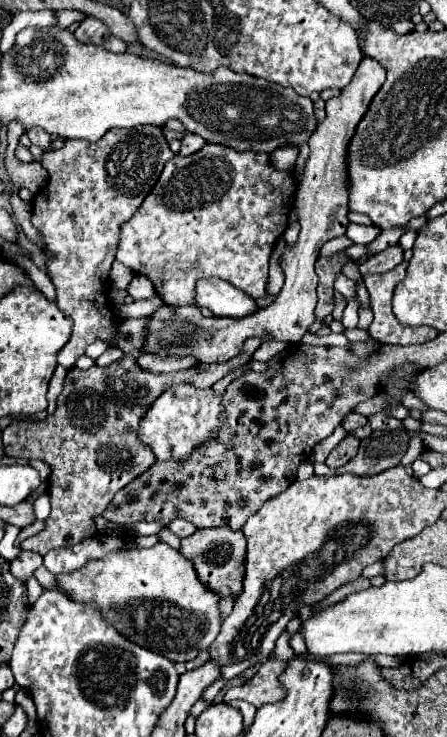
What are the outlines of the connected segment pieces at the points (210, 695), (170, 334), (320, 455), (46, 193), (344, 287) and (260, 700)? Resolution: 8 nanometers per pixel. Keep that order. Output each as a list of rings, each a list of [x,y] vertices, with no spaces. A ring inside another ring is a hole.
[[[224,678],[217,679],[212,685],[210,685],[202,694],[202,698],[208,703],[213,704],[215,697],[219,691],[227,684],[227,680]]]
[[[364,58],[352,78],[352,82],[342,88],[338,98],[326,102],[326,120],[318,124],[316,132],[312,134],[310,144],[310,158],[304,166],[304,174],[296,192],[294,212],[302,226],[296,244],[284,248],[280,256],[280,268],[284,272],[284,286],[280,294],[268,304],[260,308],[252,316],[244,318],[204,318],[198,306],[162,306],[158,312],[152,314],[144,352],[146,354],[160,354],[160,356],[188,356],[194,354],[200,364],[212,362],[228,362],[230,358],[238,356],[244,342],[252,336],[262,338],[264,332],[274,334],[276,340],[298,344],[308,328],[314,324],[314,308],[316,308],[316,286],[318,276],[314,272],[314,262],[320,254],[324,242],[342,236],[348,228],[348,144],[356,132],[356,124],[362,120],[372,96],[384,84],[384,68],[374,58]]]
[[[338,426],[338,428],[334,430],[334,434],[332,434],[328,440],[322,440],[322,442],[314,448],[310,460],[312,460],[312,462],[324,462],[326,456],[332,452],[332,448],[334,448],[344,436],[346,436],[346,430],[344,430],[342,426]]]
[[[138,126],[132,130],[114,128],[108,130],[96,144],[84,140],[66,140],[64,148],[44,154],[42,166],[48,170],[48,184],[32,200],[32,224],[40,232],[44,250],[52,254],[46,258],[46,270],[50,280],[56,286],[56,304],[62,308],[66,316],[74,320],[74,330],[66,346],[58,354],[58,364],[64,368],[72,368],[74,362],[84,354],[84,350],[96,342],[104,340],[108,346],[116,346],[116,334],[120,318],[114,318],[110,312],[108,290],[110,290],[110,266],[116,258],[116,248],[120,240],[120,228],[126,220],[134,216],[140,208],[158,176],[164,170],[164,164],[174,158],[174,152],[168,148],[168,142],[162,134],[160,126]],[[112,152],[112,178],[108,174],[108,158]]]
[[[340,274],[340,276],[336,278],[336,282],[334,282],[334,290],[340,292],[342,296],[348,296],[348,300],[350,300],[348,304],[350,304],[350,306],[356,304],[356,302],[354,302],[354,296],[356,296],[356,284],[354,284],[350,278],[346,278],[346,276]]]
[[[266,660],[260,670],[254,674],[252,680],[248,680],[246,684],[242,686],[234,686],[226,692],[224,700],[230,702],[230,700],[246,700],[250,702],[252,706],[260,708],[264,704],[272,704],[272,702],[278,702],[280,698],[286,696],[284,692],[284,686],[280,684],[280,674],[286,670],[286,662],[284,660]]]

